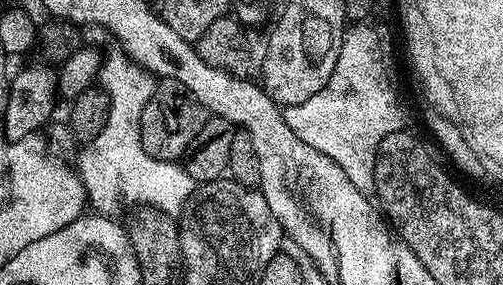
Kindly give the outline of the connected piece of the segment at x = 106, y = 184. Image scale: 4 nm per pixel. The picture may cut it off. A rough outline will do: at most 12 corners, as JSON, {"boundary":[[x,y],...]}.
{"boundary":[[124,53],[101,63],[107,124],[75,169],[102,216],[124,206],[167,214],[177,196],[135,196],[148,73]]}

